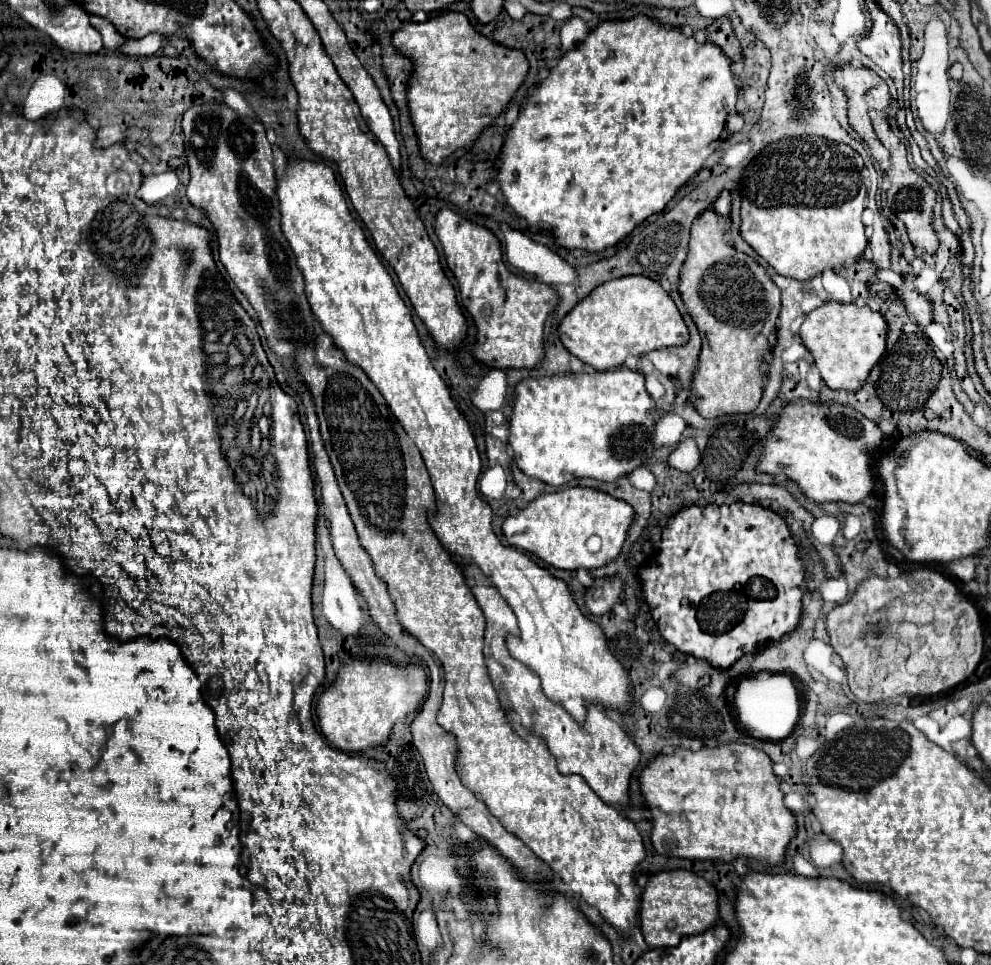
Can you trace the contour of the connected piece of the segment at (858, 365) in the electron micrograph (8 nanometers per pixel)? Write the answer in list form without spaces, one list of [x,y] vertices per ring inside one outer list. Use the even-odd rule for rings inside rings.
[[[831,301],[805,315],[799,337],[803,345],[813,353],[815,367],[819,369],[827,387],[857,393],[863,387],[863,381],[869,377],[871,369],[879,363],[879,357],[885,353],[887,329],[889,325],[885,317],[879,311],[871,311],[867,305],[857,307],[853,303],[845,305]]]

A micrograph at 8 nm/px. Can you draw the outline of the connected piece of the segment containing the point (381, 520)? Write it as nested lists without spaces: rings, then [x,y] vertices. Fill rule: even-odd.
[[[321,333],[315,343],[299,347],[297,369],[313,393],[321,437],[355,523],[359,541],[371,555],[377,575],[387,583],[389,595],[397,607],[399,623],[443,663],[445,691],[439,711],[439,725],[457,737],[459,773],[463,775],[463,781],[477,793],[479,799],[485,801],[489,811],[505,825],[509,833],[521,839],[555,871],[555,875],[571,893],[579,897],[579,901],[595,907],[613,929],[621,931],[621,935],[629,939],[639,927],[639,905],[643,895],[643,887],[637,883],[637,869],[645,859],[641,835],[623,813],[603,803],[583,781],[583,777],[559,773],[555,759],[547,753],[545,741],[527,733],[513,715],[503,711],[483,657],[483,611],[471,589],[465,585],[461,569],[445,553],[429,525],[429,517],[435,515],[437,501],[419,451],[403,427],[395,421],[383,395],[375,389],[369,377],[345,359],[345,353],[335,347],[327,333]]]

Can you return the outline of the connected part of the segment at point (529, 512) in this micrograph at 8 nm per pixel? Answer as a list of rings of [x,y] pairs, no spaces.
[[[569,487],[557,493],[539,495],[521,509],[517,517],[507,517],[503,535],[509,545],[535,553],[557,569],[597,569],[613,563],[621,555],[629,529],[635,521],[635,509],[621,499],[591,487]]]

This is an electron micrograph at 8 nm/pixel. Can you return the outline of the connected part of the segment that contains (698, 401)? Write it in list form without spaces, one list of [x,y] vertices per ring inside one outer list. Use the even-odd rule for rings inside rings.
[[[707,209],[695,221],[689,239],[689,255],[683,265],[679,291],[689,315],[701,335],[707,337],[693,377],[691,401],[703,417],[749,413],[763,397],[763,355],[771,347],[769,337],[781,309],[779,287],[767,271],[745,253],[725,241],[723,221],[717,211]]]

